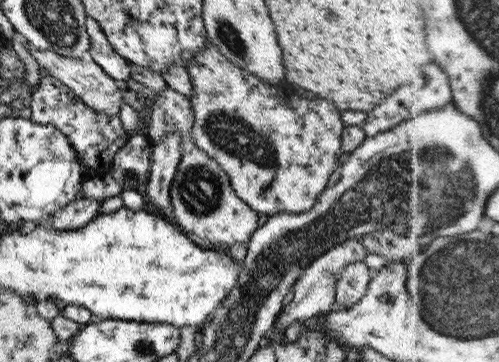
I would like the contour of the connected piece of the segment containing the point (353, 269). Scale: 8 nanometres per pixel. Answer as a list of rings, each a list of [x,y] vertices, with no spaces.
[[[362,261],[348,263],[335,283],[335,302],[338,307],[354,305],[366,291],[370,271]]]

